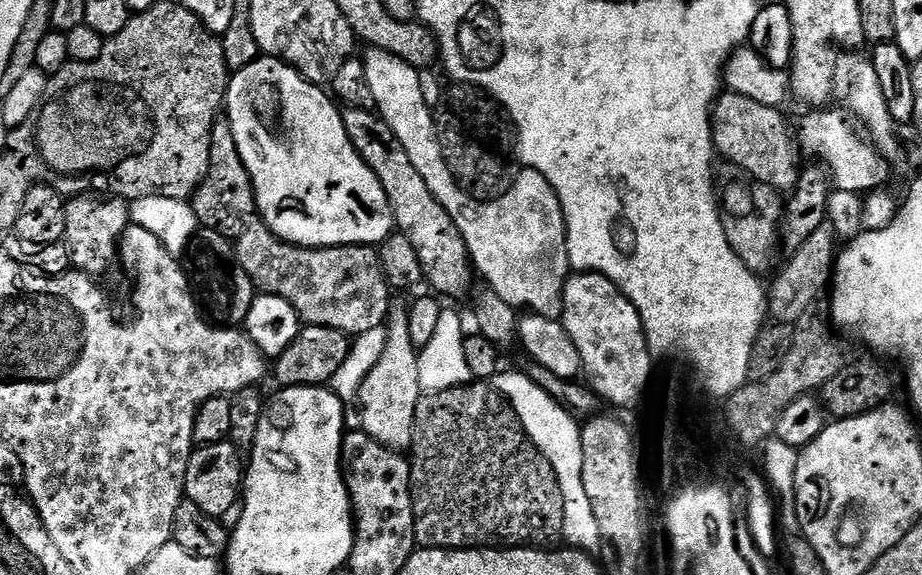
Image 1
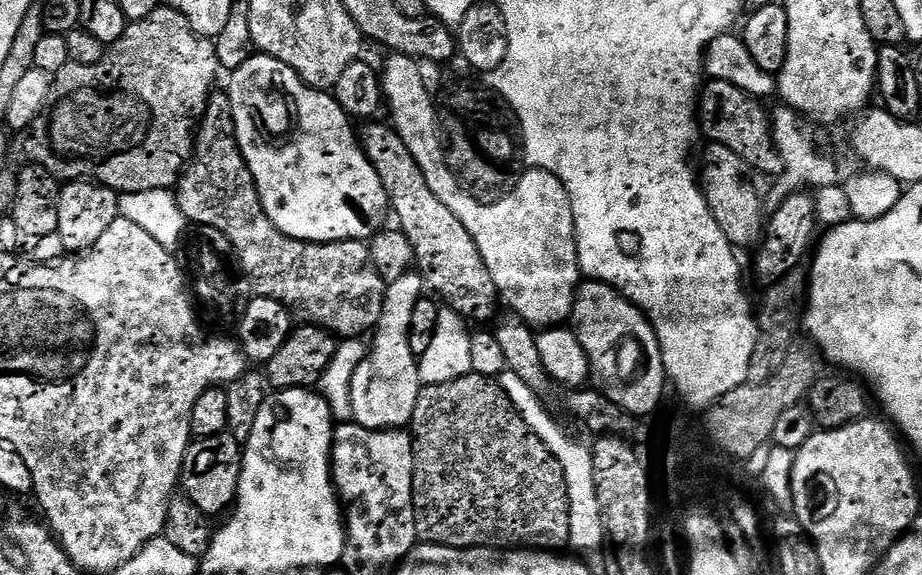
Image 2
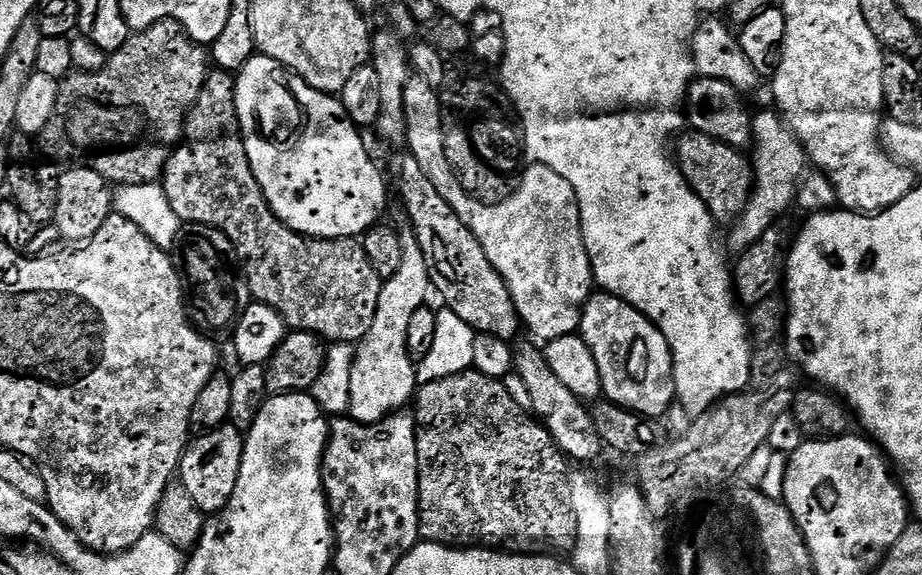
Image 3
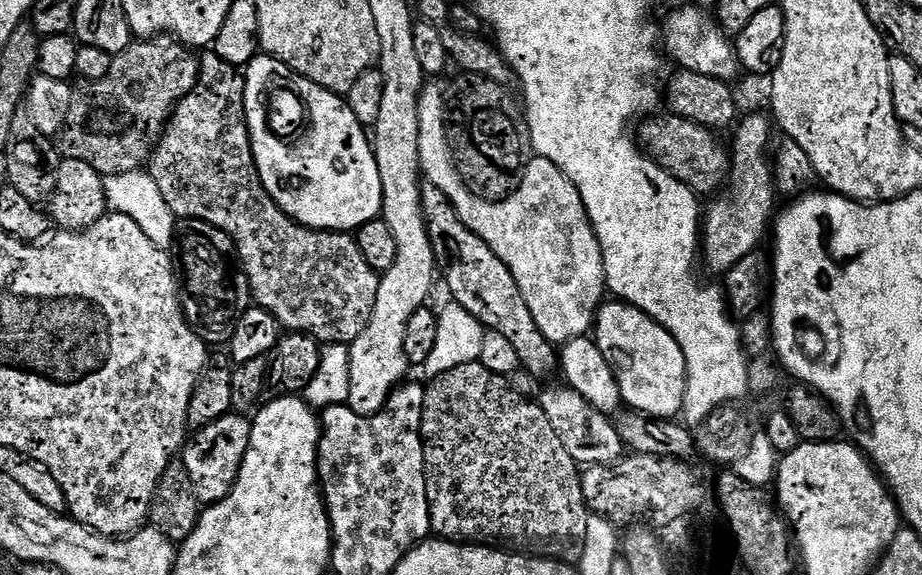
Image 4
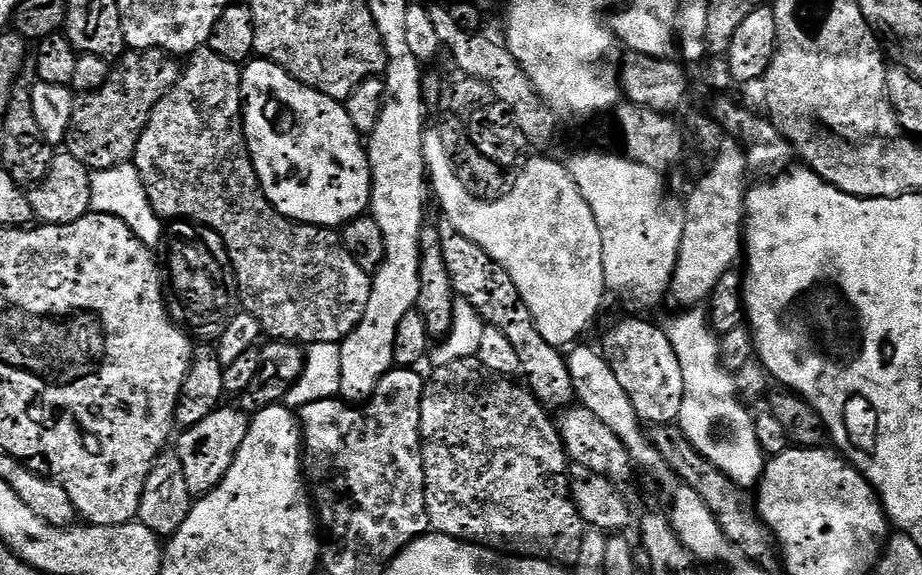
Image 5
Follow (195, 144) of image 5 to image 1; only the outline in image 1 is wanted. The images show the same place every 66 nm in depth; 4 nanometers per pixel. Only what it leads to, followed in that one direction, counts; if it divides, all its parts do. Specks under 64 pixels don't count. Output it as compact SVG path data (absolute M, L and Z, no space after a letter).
M227 118L217 119L216 125L212 128L208 172L202 177L196 195L191 197L190 203L197 221L207 231L216 233L219 239L230 245L235 263L239 264L242 270L246 270L257 293L286 298L286 302L294 306L294 310L305 325L326 326L355 338L366 330L381 327L387 321L390 311L390 303L388 304L390 289L380 265L377 249L372 246L301 248L299 244L287 244L284 240L278 239L260 217L260 208L256 204L256 191L252 189L252 179L238 154L238 146L234 142L232 127Z

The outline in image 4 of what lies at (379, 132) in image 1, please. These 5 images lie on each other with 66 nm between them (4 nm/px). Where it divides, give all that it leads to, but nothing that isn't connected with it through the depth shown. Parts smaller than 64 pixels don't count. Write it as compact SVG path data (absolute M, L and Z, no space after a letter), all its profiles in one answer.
M425 183L420 189L420 205L424 211L424 225L428 228L428 237L432 243L432 253L436 255L439 271L444 271L444 280L448 283L448 292L455 303L461 304L479 324L490 332L502 334L502 338L510 341L520 359L523 371L533 378L557 375L558 348L538 330L538 322L534 322L534 314L530 314L530 306L526 306L526 298L522 298L522 290L518 290L518 282L514 282L514 274L501 260L494 250L482 238L478 238L460 220L454 210L450 198L438 190L438 186Z

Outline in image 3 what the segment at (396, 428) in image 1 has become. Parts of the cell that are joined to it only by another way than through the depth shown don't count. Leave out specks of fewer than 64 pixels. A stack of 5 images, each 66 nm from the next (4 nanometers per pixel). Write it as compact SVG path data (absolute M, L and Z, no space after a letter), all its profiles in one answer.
M401 227L399 234L404 247L402 270L383 281L378 310L374 314L374 326L370 326L364 339L359 341L356 361L350 374L348 412L351 419L360 424L377 424L379 420L385 420L387 416L407 409L418 391L416 364L408 353L406 330L410 326L410 317L414 310L425 307L427 300L424 299L428 292L430 293L430 281L424 255L416 245L416 237L412 235L411 227Z

